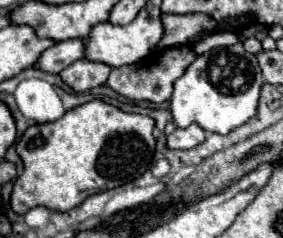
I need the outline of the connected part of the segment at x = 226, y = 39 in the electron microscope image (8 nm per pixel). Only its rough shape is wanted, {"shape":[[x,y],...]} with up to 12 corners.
{"shape":[[233,31],[215,32],[194,47],[200,56],[214,48],[226,48],[239,41]]}

